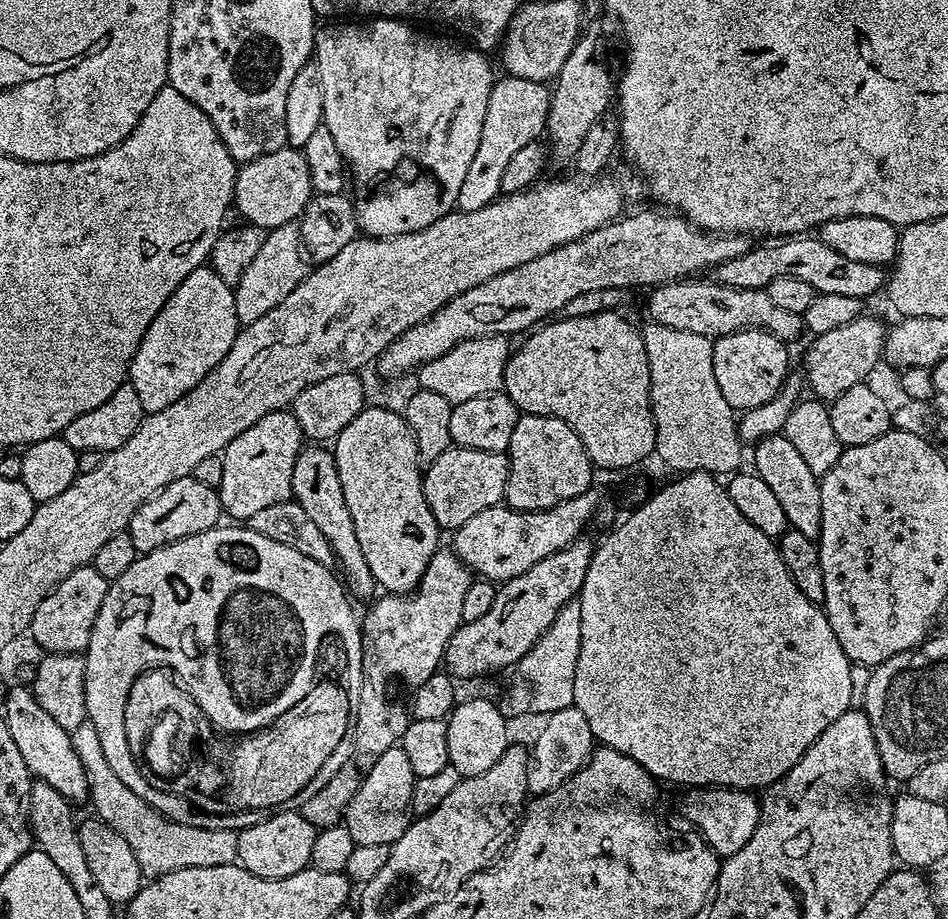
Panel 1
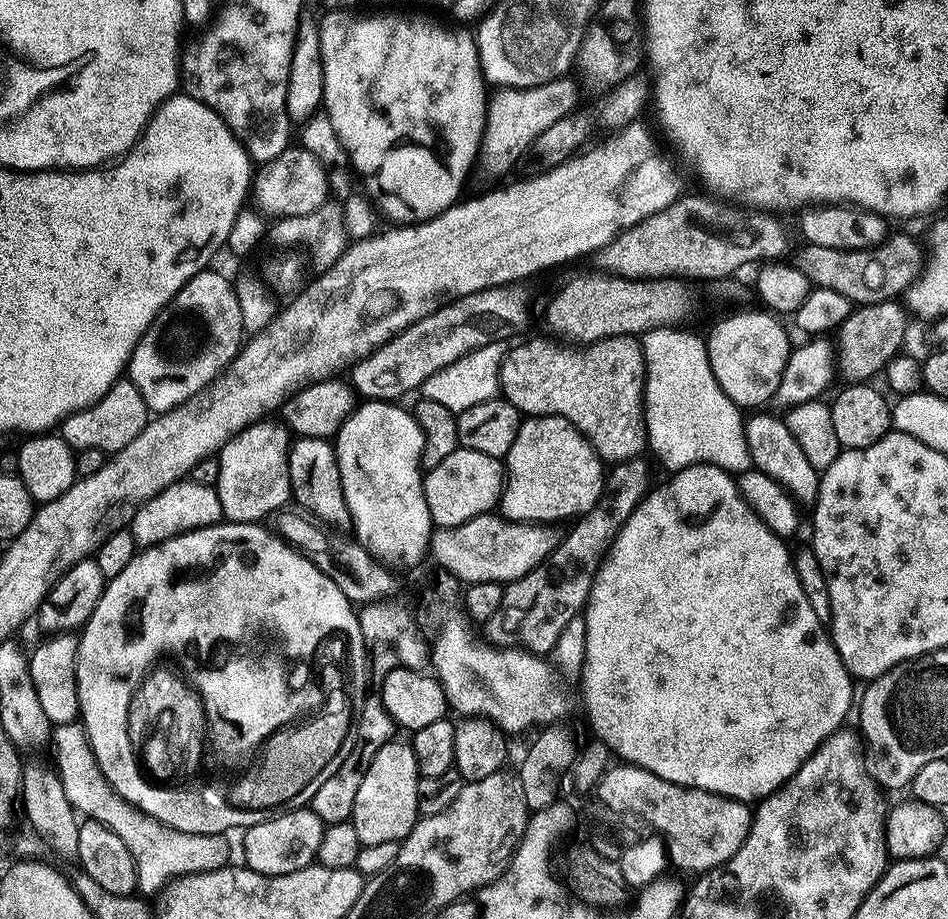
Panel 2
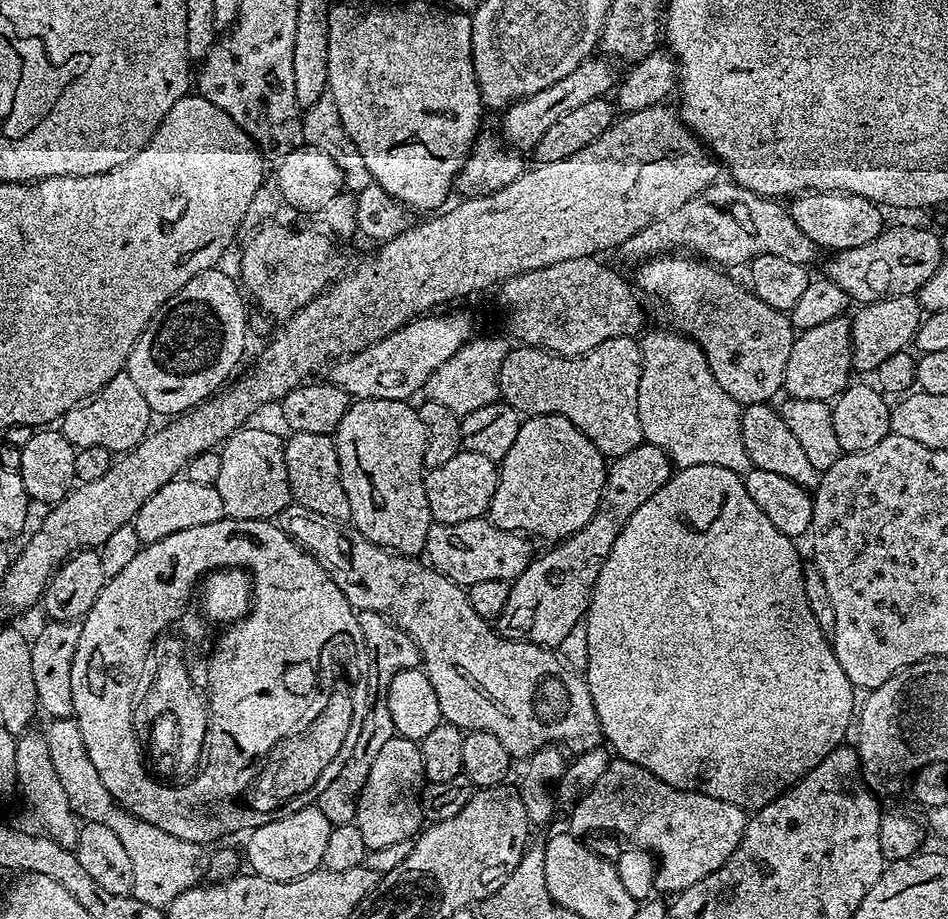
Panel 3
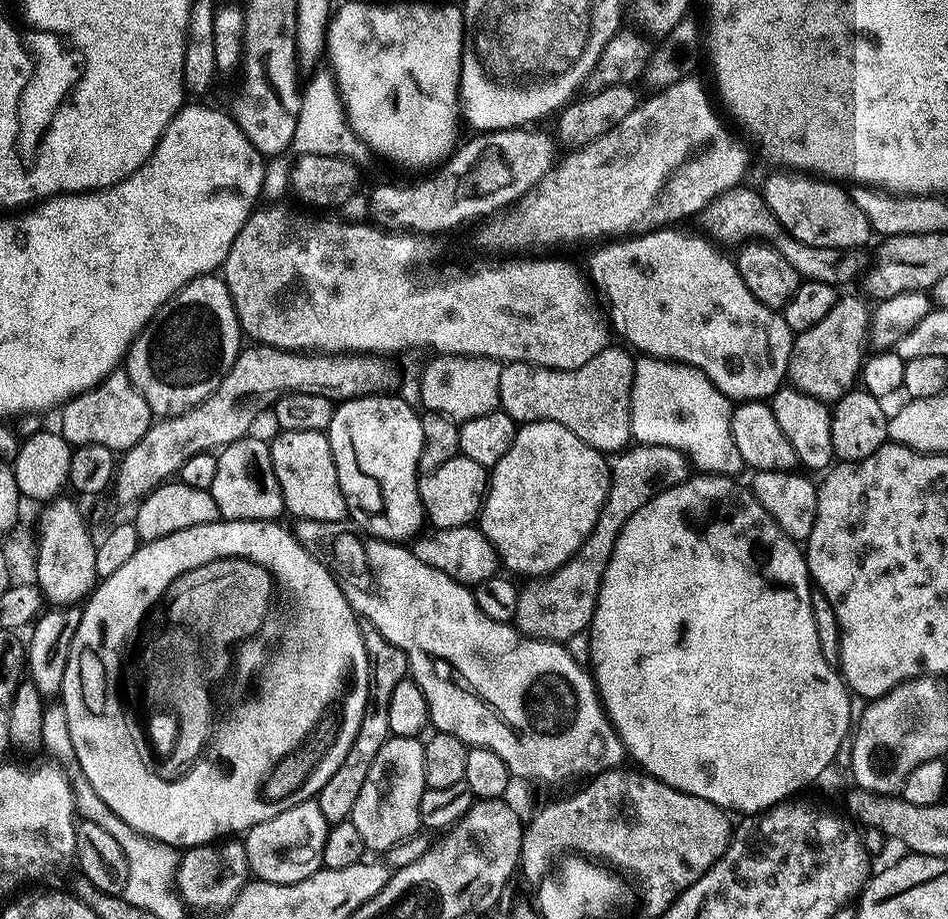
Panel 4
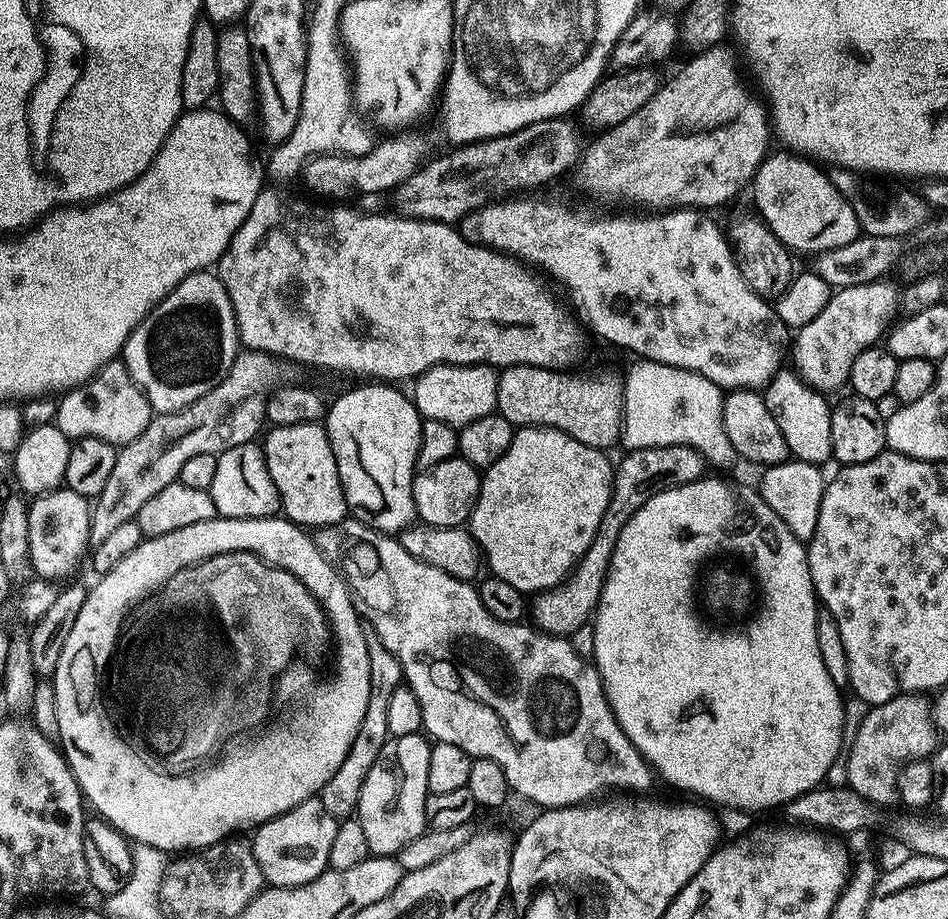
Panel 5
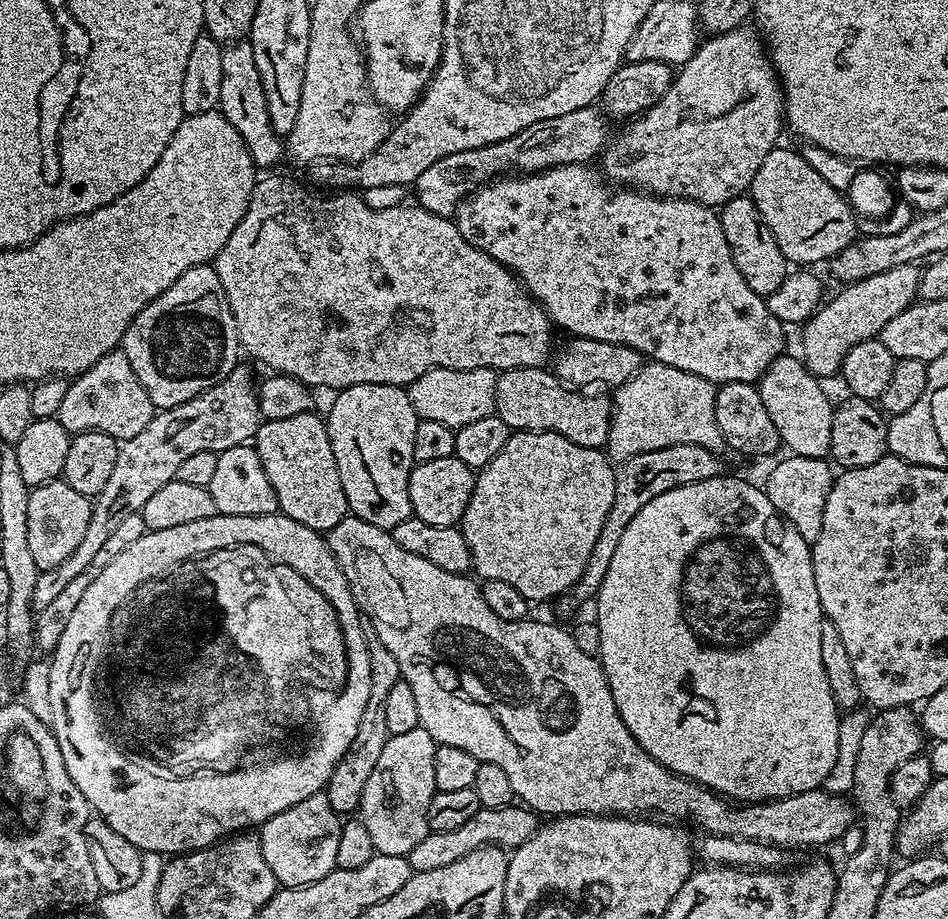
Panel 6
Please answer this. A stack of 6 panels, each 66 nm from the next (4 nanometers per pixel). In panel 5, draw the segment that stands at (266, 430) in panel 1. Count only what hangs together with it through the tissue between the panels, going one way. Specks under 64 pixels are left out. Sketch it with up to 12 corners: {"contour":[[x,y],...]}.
{"contour":[[264,449],[217,455],[210,491],[221,517],[281,511]]}

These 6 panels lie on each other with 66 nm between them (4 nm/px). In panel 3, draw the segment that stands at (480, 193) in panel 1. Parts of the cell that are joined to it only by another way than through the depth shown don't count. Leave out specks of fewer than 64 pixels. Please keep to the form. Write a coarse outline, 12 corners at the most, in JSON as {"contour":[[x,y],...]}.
{"contour":[[586,58],[502,112],[503,143],[535,149],[558,118],[607,97],[609,61]]}

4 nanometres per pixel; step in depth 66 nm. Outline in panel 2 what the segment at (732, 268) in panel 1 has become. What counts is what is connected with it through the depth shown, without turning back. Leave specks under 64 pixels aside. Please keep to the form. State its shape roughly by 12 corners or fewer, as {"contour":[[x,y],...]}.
{"contour":[[912,236],[801,245],[795,267],[853,306],[896,300],[922,267]]}

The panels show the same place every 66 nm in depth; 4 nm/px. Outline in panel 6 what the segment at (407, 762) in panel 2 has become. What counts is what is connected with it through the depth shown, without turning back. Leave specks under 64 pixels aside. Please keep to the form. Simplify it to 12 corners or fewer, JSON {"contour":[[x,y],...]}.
{"contour":[[435,735],[389,736],[358,818],[377,853],[429,834]]}

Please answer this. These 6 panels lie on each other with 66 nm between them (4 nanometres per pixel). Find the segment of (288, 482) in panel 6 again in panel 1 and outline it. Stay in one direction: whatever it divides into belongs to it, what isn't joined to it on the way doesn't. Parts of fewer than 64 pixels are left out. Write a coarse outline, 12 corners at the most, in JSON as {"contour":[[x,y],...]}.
{"contour":[[298,454],[292,499],[330,542],[345,589],[368,602],[366,566],[335,455]]}

